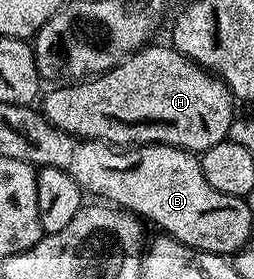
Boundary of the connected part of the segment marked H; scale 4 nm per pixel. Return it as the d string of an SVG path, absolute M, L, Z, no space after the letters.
M153 45L131 53L125 61L119 61L106 73L97 74L93 79L63 84L66 85L63 89L54 89L46 98L43 96L40 113L45 123L70 137L105 141L114 147L137 147L157 143L185 149L195 155L201 155L216 143L227 140L230 122L236 115L236 101L225 83L187 61L173 48L161 49L160 46Z

